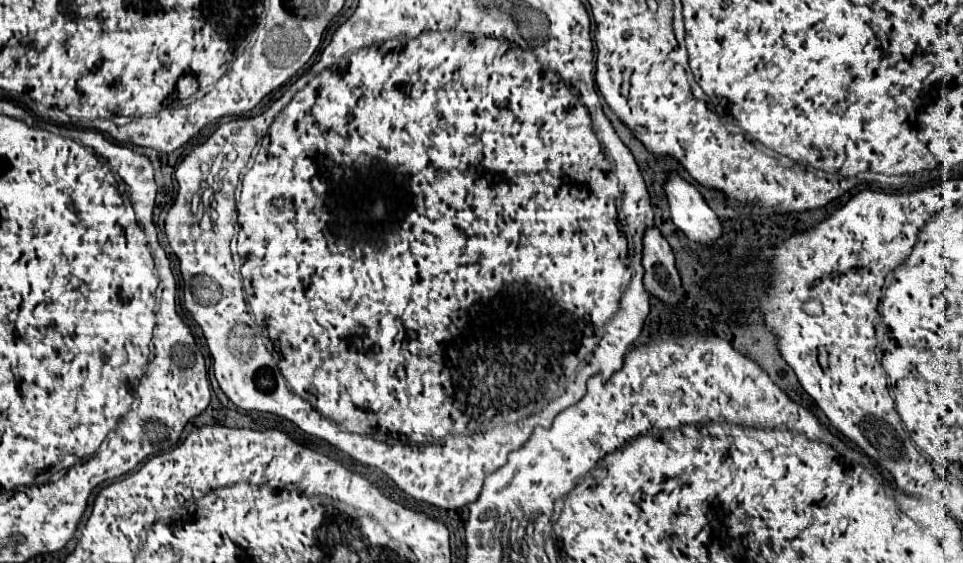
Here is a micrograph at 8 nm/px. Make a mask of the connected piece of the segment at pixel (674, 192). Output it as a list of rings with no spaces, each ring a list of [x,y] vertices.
[[[668,172],[668,178],[664,182],[664,192],[670,204],[670,214],[674,224],[690,240],[712,244],[720,236],[722,226],[716,214],[710,210],[704,196],[678,172]]]

